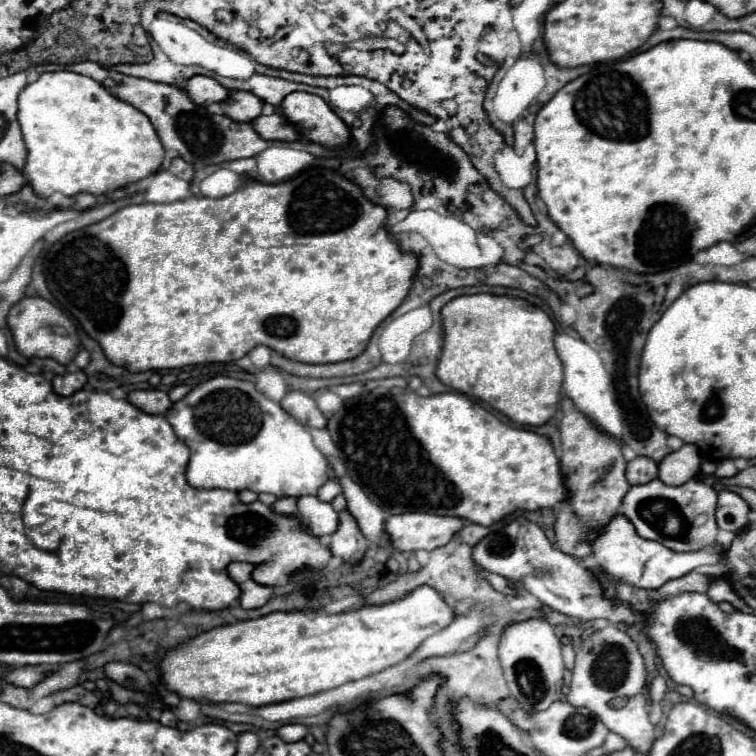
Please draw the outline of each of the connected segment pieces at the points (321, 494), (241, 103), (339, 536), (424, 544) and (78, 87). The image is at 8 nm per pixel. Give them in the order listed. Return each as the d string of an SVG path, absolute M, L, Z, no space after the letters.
M328 480L328 482L318 490L318 498L320 498L322 502L332 502L340 492L342 492L342 488L338 486L338 482Z
M232 92L220 106L236 122L252 122L262 114L262 100L252 92Z
M342 510L338 520L338 528L332 534L332 542L330 542L330 550L334 556L344 558L346 562L358 562L366 548L368 548L368 540L362 536L354 516L348 510Z
M406 512L386 520L386 532L392 548L400 552L434 550L446 546L464 526L462 518L436 516L424 512Z
M44 72L34 84L28 84L18 96L18 122L28 148L24 172L32 190L42 198L52 192L62 192L66 196L76 196L78 192L108 194L154 174L164 160L164 146L150 118L132 104L112 96L96 80L76 72Z

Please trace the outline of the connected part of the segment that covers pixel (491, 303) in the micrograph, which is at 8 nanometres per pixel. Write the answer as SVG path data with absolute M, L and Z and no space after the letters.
M472 294L450 300L442 310L442 322L444 346L436 368L436 376L442 384L466 396L480 398L520 426L542 426L556 414L562 388L562 362L558 360L552 342L554 324L544 310L522 298Z

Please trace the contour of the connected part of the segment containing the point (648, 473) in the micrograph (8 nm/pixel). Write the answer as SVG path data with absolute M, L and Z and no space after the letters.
M638 456L632 462L628 462L628 468L626 468L626 478L632 486L648 484L650 480L656 478L656 474L658 474L658 466L652 460L646 460L644 456Z

